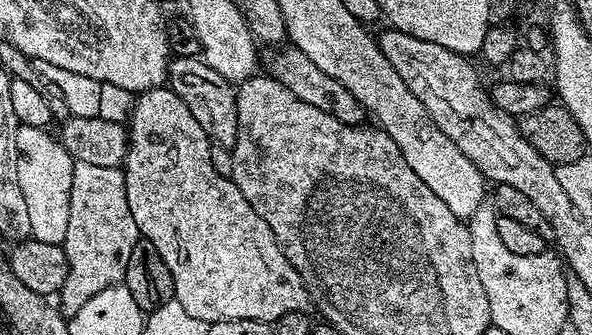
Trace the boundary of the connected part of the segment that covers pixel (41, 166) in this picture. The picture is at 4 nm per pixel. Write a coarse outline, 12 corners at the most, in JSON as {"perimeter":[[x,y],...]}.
{"perimeter":[[41,127],[17,129],[33,238],[62,244],[76,160]]}

